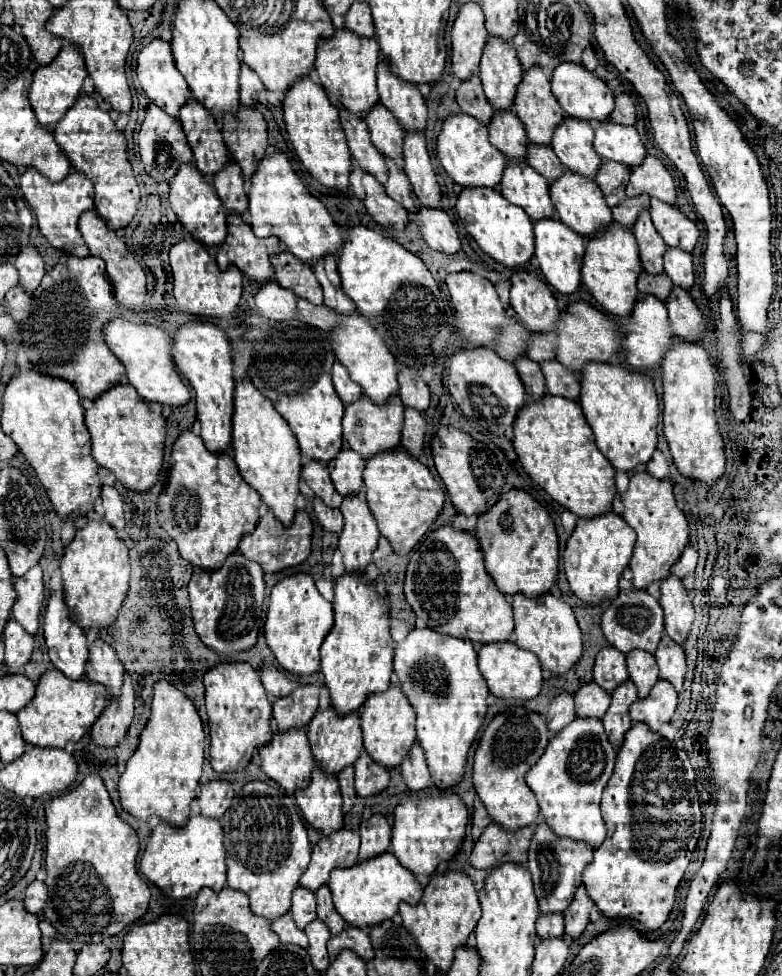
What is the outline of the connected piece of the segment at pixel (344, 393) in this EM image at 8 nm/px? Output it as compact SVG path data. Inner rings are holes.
M339 360L333 364L333 386L335 386L339 398L341 398L345 404L347 404L349 400L357 400L357 398L363 394L363 390L359 388L359 384L355 384L355 382L349 378L347 368L343 368L343 364L341 364Z

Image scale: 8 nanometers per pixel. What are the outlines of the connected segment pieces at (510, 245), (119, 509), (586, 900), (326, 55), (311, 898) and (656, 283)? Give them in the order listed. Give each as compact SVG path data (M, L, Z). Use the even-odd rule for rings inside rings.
M463 188L461 194L457 196L457 214L465 230L479 244L479 248L493 260L513 270L519 270L525 262L531 260L535 250L533 222L527 220L523 208L511 204L495 188Z
M107 484L101 486L101 504L103 504L103 510L105 510L105 520L117 532L121 532L123 526L125 526L125 520L123 520L123 502L121 502L119 492L113 486L107 486Z
M581 884L565 912L565 934L569 934L571 938L577 938L585 930L585 926L589 922L589 910L593 906L595 904L591 902L589 894L585 892L585 886Z
M335 28L329 38L319 40L315 68L321 86L327 90L335 104L343 104L347 110L365 116L365 112L379 100L375 86L375 66L379 62L379 44L373 38L359 36L349 28Z
M297 886L293 890L291 914L293 914L293 920L299 928L305 928L311 920L315 920L317 918L317 914L315 914L315 892L311 892L303 886Z
M641 272L641 276L637 278L637 288L639 294L643 292L655 292L655 296L659 296L661 300L665 300L667 292L671 292L671 278L667 278L665 272L661 274L649 274L649 272Z

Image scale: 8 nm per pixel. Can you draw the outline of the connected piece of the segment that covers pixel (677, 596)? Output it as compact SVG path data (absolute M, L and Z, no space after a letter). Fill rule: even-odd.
M669 574L663 582L661 582L661 598L659 604L665 612L665 632L675 640L675 642L685 642L695 612L693 612L693 604L689 598L689 592L685 590L681 578L677 578L675 574Z

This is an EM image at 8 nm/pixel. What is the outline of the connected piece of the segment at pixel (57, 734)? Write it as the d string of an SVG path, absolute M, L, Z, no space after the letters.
M59 670L45 672L37 682L35 698L17 712L19 726L25 742L31 746L53 746L65 748L69 740L79 740L91 730L91 724L99 718L107 704L107 688L103 684L91 682L87 678L71 680Z

